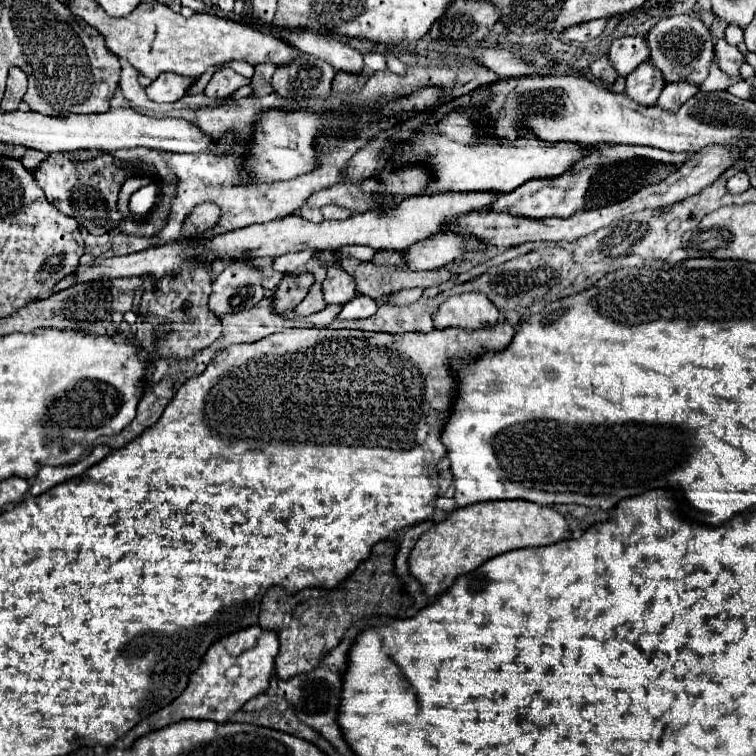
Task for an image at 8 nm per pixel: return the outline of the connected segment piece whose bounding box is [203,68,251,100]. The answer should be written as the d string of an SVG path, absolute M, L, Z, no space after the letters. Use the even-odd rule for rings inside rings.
M223 68L223 70L219 70L219 72L213 74L213 78L209 80L209 84L203 90L203 94L207 98L221 100L221 98L227 98L229 94L233 94L237 88L241 88L245 84L251 84L251 80L243 78L241 74L233 72L231 68Z

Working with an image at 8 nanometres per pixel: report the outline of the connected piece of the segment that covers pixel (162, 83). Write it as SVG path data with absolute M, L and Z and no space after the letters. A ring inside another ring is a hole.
M163 72L145 88L145 92L153 102L175 102L185 94L185 90L191 84L193 82L187 82L187 78L179 78L177 74Z

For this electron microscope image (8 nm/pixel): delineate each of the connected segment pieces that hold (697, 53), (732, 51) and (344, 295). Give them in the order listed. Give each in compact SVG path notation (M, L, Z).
M691 16L663 18L647 32L645 42L649 48L649 62L661 70L663 80L667 84L683 80L699 86L707 78L709 66L713 62L713 36L709 34L709 28L703 26L701 20Z
M721 38L715 42L715 56L721 72L725 72L727 76L739 76L739 66L745 62L745 58L737 50L737 46L731 46Z
M337 266L327 268L327 278L323 280L323 294L327 304L345 304L357 296L353 278Z

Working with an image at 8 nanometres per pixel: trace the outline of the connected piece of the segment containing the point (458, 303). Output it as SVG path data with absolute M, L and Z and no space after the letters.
M483 292L455 294L441 304L435 318L435 328L463 328L481 330L499 322L499 310Z

